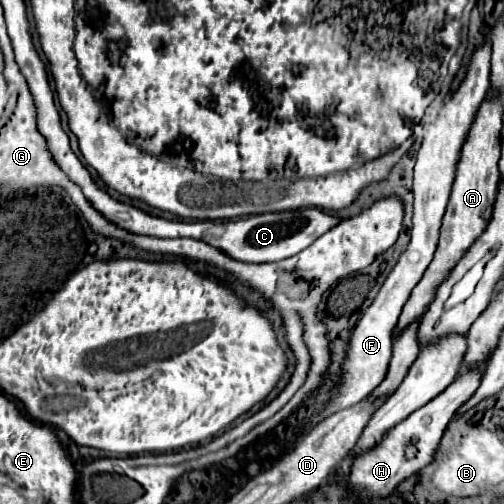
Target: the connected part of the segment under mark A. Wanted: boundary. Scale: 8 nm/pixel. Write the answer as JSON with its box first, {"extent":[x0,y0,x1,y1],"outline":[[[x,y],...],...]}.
{"extent":[392,97,502,337],"outline":[[[486,97],[480,105],[480,111],[468,133],[468,139],[464,143],[464,149],[462,149],[462,155],[458,161],[458,173],[456,173],[450,203],[448,203],[448,209],[446,209],[446,215],[442,221],[438,249],[436,249],[434,259],[428,265],[424,277],[420,279],[420,283],[412,291],[410,299],[406,301],[402,315],[398,319],[398,325],[394,327],[392,337],[402,335],[402,329],[406,329],[416,319],[424,317],[426,309],[430,309],[430,305],[438,293],[438,287],[450,275],[450,269],[454,269],[454,265],[462,259],[462,253],[466,253],[466,249],[470,249],[470,245],[474,245],[474,241],[484,233],[486,225],[490,223],[490,211],[494,209],[494,197],[496,197],[498,181],[500,181],[500,171],[498,171],[500,131],[502,131],[502,101]]]}

